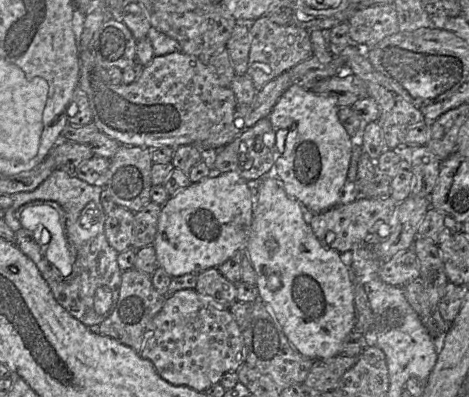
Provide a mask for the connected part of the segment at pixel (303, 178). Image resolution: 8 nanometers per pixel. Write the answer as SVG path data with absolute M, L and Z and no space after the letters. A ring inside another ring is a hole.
M291 84L268 115L276 135L275 175L284 183L286 194L299 201L307 209L306 212L321 213L341 203L353 143L357 139L352 139L343 127L338 118L338 109L338 105L331 98Z

